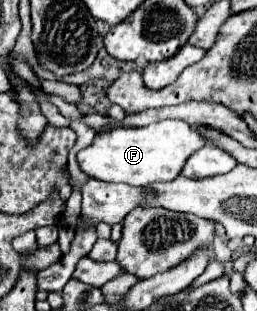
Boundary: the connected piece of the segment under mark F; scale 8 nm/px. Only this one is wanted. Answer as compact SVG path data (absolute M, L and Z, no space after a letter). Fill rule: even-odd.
M162 120L144 128L114 128L100 134L88 148L78 152L76 160L80 170L94 180L146 186L152 182L174 180L180 174L186 158L190 158L190 154L202 146L204 138L198 134L198 130L186 126L186 122Z

